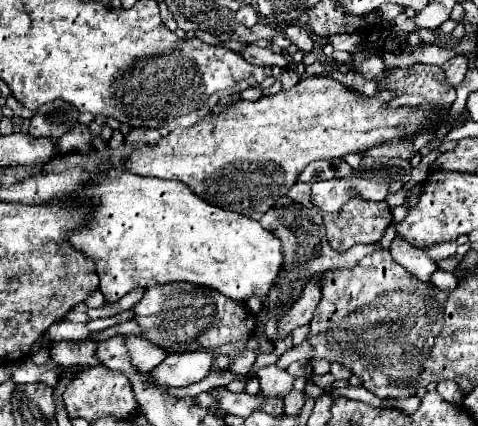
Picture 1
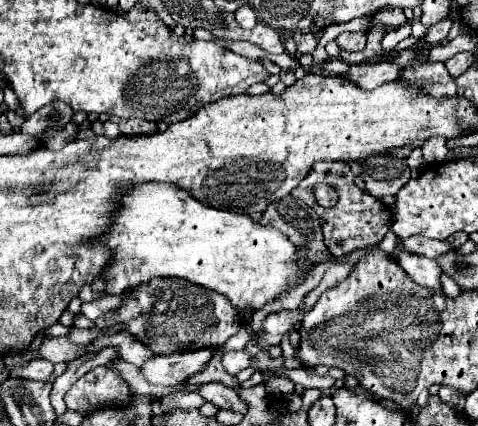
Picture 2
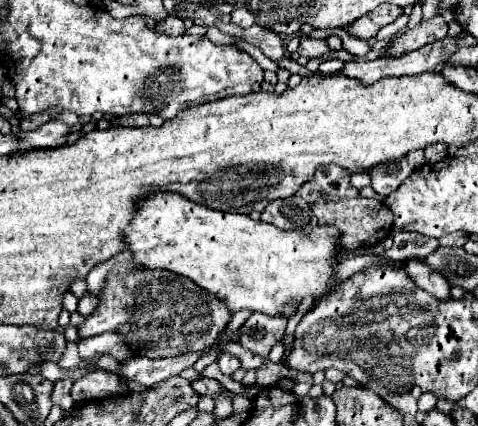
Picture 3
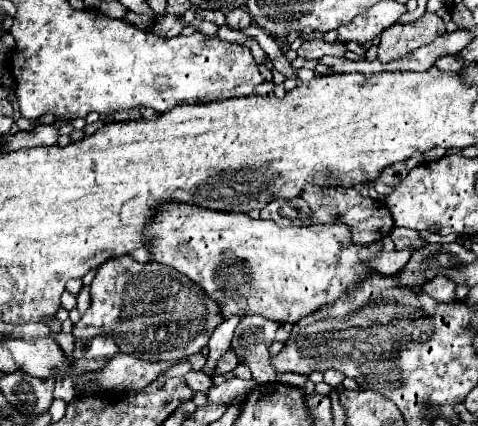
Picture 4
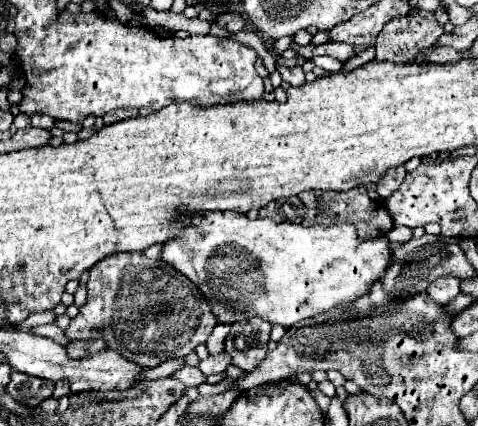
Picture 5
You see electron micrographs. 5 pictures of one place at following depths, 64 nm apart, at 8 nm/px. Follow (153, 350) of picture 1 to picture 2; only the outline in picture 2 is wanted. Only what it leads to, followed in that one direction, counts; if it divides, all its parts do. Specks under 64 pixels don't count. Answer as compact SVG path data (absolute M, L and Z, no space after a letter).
M120 332L120 334L114 334L114 336L102 336L102 338L98 338L98 340L94 342L92 352L94 352L96 348L100 348L100 344L116 344L116 348L120 348L122 360L132 362L132 364L138 366L138 368L144 366L144 360L150 360L150 358L156 356L148 346L144 346L144 344L142 344L136 336L132 336L130 332Z

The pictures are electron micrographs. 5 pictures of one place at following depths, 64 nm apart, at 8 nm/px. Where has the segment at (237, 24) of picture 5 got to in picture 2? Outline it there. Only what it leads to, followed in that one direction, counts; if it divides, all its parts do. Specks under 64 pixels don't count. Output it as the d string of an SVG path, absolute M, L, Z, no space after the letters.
M242 6L242 8L236 10L236 22L238 22L242 28L250 30L250 28L258 22L258 20L256 20L256 12L254 12L250 6Z

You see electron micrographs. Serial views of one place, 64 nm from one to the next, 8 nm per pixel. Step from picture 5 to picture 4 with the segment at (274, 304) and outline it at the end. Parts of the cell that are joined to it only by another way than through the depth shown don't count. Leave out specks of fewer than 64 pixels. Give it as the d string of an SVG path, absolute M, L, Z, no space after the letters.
M174 200L156 206L154 216L144 226L144 246L148 248L152 262L172 266L206 290L206 294L222 306L224 318L260 314L284 324L294 324L356 288L370 272L368 260L382 252L382 244L352 244L352 234L344 224L314 224L308 228L276 226L272 220L252 220L248 214L206 210Z

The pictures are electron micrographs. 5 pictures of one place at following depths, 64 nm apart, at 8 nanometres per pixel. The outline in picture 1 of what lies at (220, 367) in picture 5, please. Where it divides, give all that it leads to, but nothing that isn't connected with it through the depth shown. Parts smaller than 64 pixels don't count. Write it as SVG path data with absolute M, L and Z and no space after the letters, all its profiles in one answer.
M248 350L248 354L240 354L236 358L232 358L232 372L238 372L238 374L246 374L252 370L256 358L258 358L258 350Z

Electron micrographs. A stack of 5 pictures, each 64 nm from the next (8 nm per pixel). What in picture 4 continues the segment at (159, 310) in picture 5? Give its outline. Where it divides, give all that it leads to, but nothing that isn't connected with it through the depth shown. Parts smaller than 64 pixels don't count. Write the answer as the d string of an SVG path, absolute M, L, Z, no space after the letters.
M120 256L114 258L112 262L108 260L98 268L98 274L90 286L92 290L92 304L90 308L82 314L80 322L74 324L74 338L92 338L96 334L110 334L116 344L120 346L122 352L136 354L146 360L180 360L190 354L200 354L202 348L208 344L214 328L224 322L222 308L206 296L206 292L188 280L188 276L176 272L174 268L162 266L162 264L140 264L132 260L130 256Z

